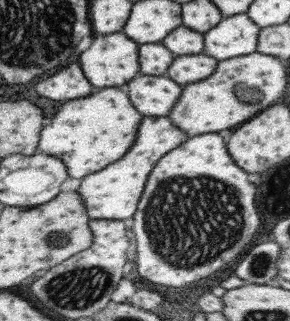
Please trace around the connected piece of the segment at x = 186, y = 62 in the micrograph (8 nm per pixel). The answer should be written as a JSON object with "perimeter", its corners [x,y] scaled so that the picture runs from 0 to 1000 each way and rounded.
{"perimeter":[[[697,162],[683,171],[600,174],[593,196],[579,206],[579,246],[593,246],[614,265],[669,259],[717,240],[738,221],[738,209],[745,209],[738,181],[724,184],[697,171]]]}

